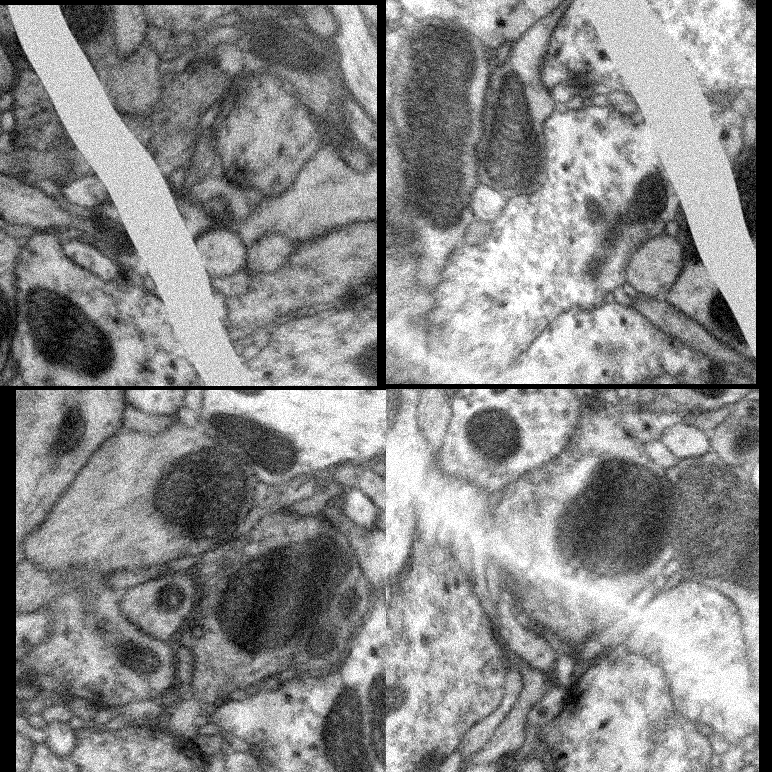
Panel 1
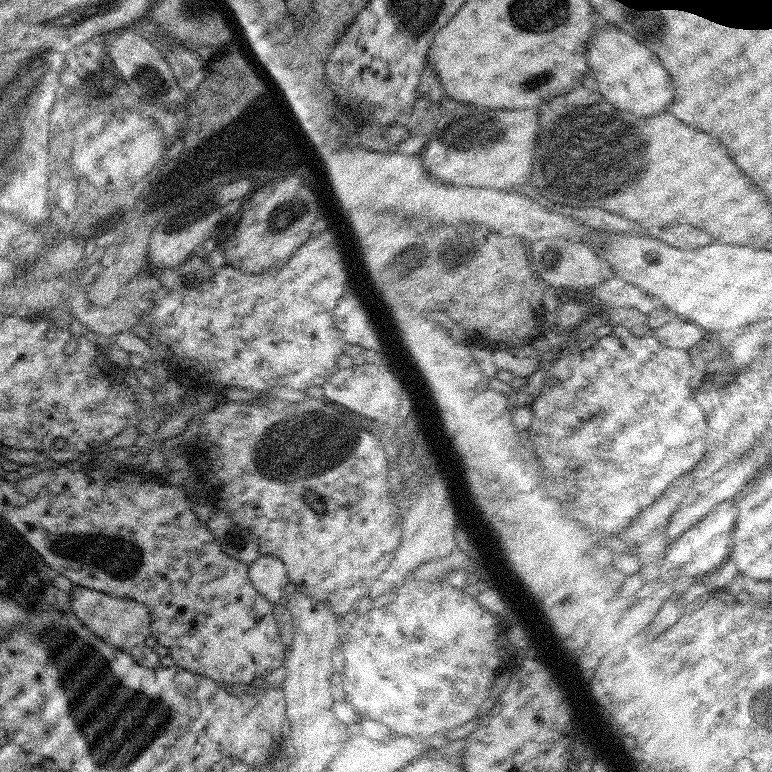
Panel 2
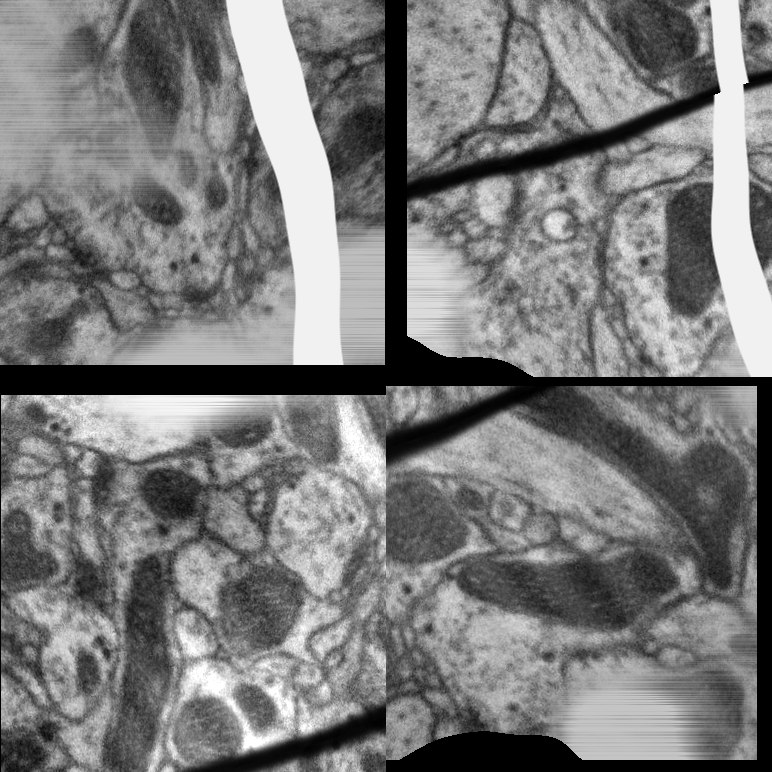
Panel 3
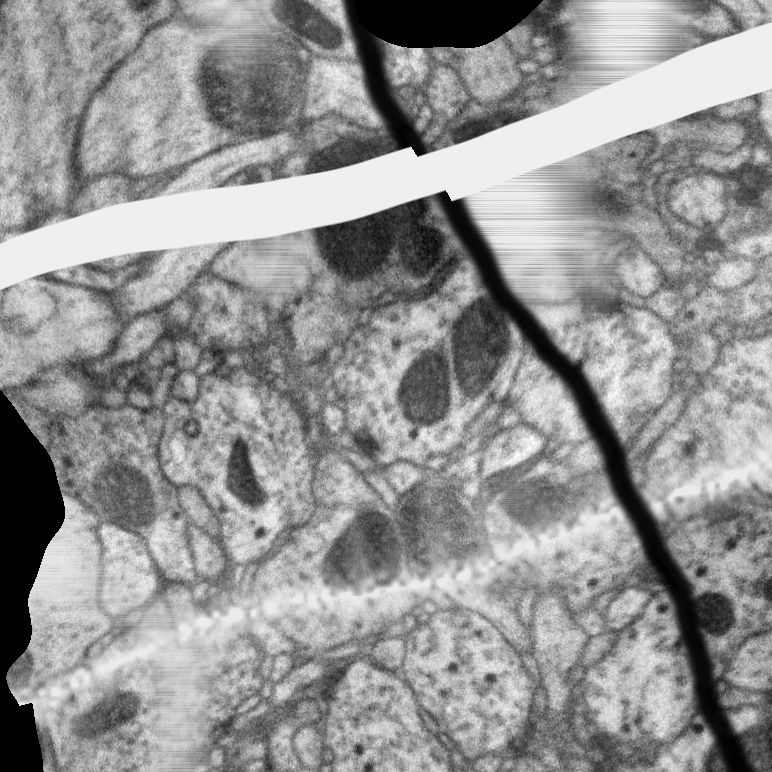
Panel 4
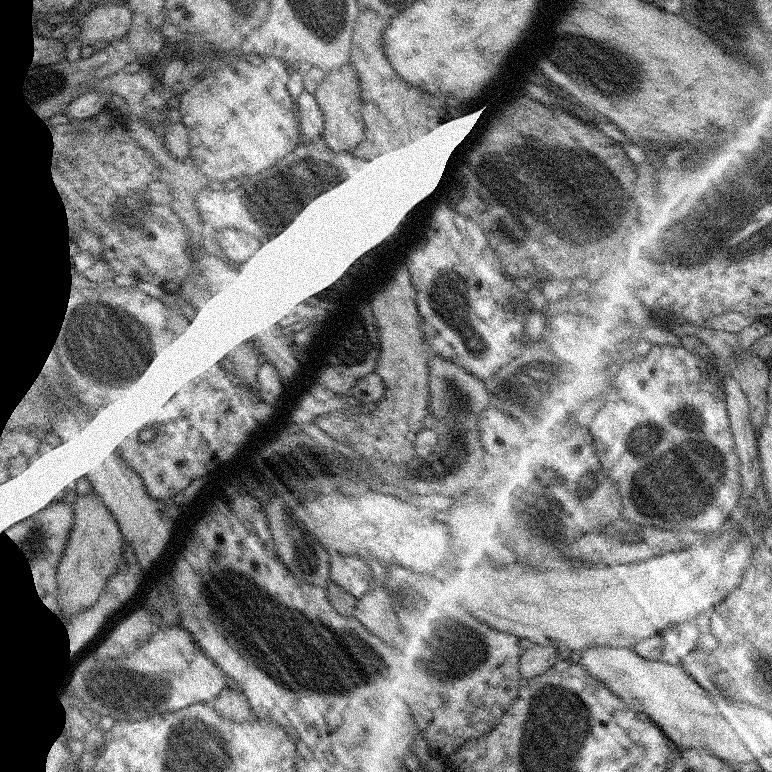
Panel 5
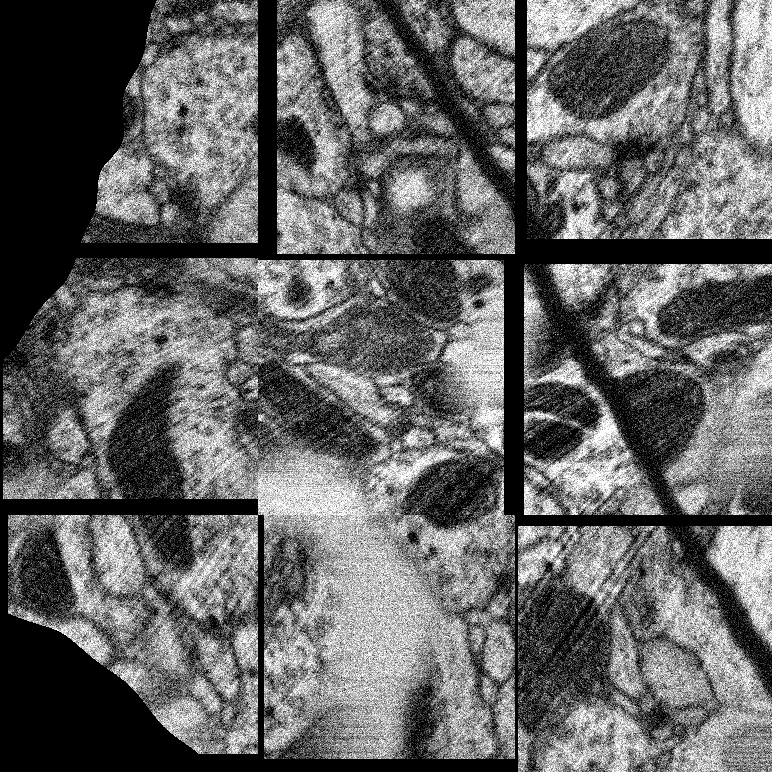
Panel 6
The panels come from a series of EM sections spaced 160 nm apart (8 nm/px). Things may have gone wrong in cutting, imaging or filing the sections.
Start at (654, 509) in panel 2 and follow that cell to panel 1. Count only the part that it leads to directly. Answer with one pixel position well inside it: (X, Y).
(434, 413)

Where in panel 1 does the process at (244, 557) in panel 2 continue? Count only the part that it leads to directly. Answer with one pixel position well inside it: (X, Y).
(516, 158)

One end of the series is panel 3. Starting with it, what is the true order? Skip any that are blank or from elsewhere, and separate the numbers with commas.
3, 5, 6, 1, 4, 2

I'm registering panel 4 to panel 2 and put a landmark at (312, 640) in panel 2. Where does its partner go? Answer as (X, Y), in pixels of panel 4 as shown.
(568, 675)

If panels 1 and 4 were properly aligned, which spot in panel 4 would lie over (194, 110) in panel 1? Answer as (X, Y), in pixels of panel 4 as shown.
(607, 171)

